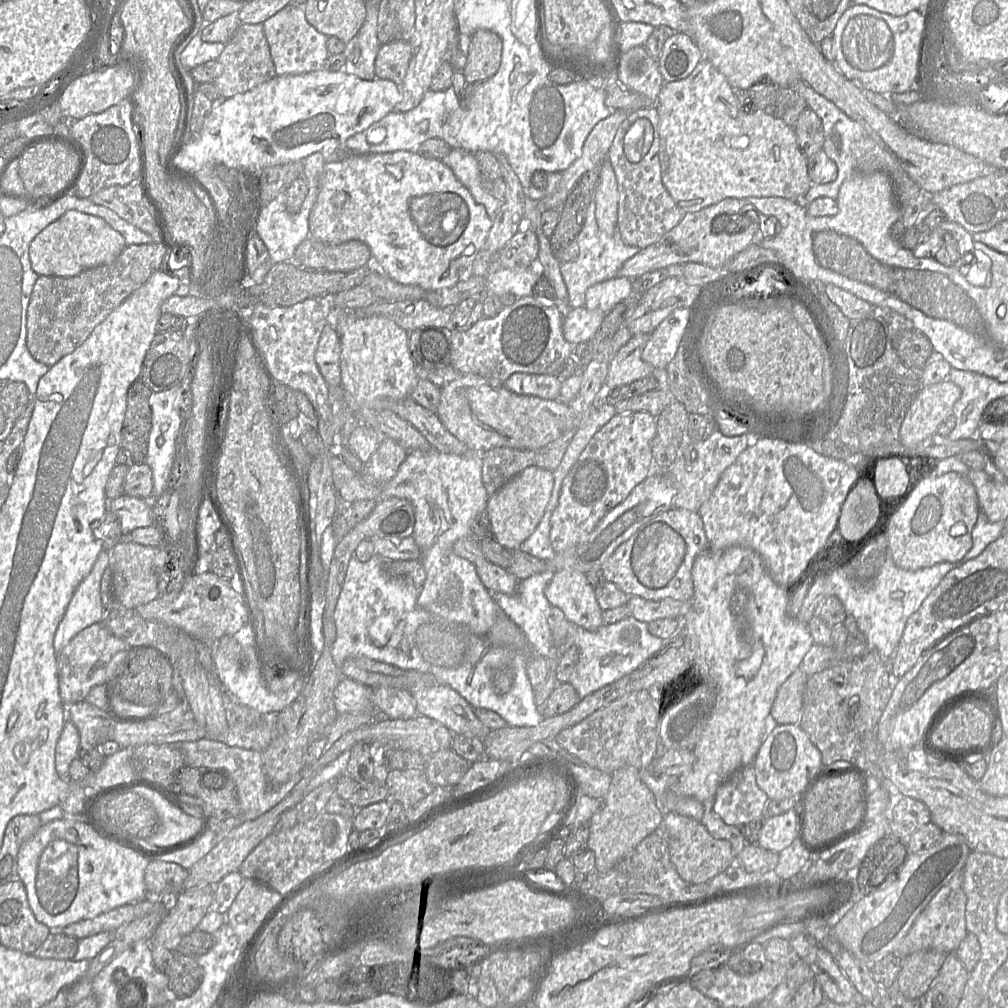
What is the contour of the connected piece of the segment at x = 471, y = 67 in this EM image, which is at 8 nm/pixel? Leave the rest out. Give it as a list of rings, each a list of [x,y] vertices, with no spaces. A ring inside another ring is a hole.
[[[479,29],[475,31],[469,39],[460,40],[460,49],[465,52],[467,62],[463,69],[463,75],[468,84],[475,85],[482,81],[485,81],[496,74],[501,64],[502,55],[502,40],[496,33]]]

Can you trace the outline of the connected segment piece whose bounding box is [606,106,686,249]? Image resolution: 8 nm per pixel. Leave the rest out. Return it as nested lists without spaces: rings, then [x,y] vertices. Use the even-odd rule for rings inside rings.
[[[655,106],[630,111],[620,125],[607,155],[615,172],[618,191],[618,230],[623,242],[641,249],[658,241],[686,214],[673,200],[661,179],[660,117]]]

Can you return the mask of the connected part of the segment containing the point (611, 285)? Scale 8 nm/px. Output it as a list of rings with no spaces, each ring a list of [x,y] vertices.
[[[616,276],[589,287],[585,295],[585,307],[608,313],[624,300],[632,290],[632,279]]]

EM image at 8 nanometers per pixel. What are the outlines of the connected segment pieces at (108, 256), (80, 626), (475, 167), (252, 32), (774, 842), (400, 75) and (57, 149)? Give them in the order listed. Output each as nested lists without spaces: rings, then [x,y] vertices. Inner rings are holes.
[[[70,210],[36,235],[29,246],[29,258],[39,276],[72,277],[113,262],[125,247],[124,237],[102,218]]]
[[[103,550],[90,573],[74,591],[54,635],[53,646],[56,655],[80,631],[94,623],[104,622],[108,610],[102,603],[100,584],[102,575],[110,566],[110,562],[110,551]]]
[[[454,148],[441,161],[452,170],[457,179],[469,190],[475,202],[482,204],[488,216],[494,219],[502,203],[483,187],[482,174],[474,154]]]
[[[262,23],[240,24],[231,39],[225,44],[225,48],[217,60],[221,64],[221,74],[212,83],[222,98],[230,98],[245,93],[277,76]]]
[[[797,804],[795,811],[791,809],[782,815],[766,819],[759,833],[757,845],[777,853],[789,847],[796,838],[798,839],[799,812]]]
[[[394,41],[381,45],[375,59],[375,78],[389,80],[401,86],[411,56],[409,42]]]
[[[41,143],[25,152],[19,163],[19,176],[25,195],[44,197],[64,190],[73,180],[78,157],[60,143]]]

